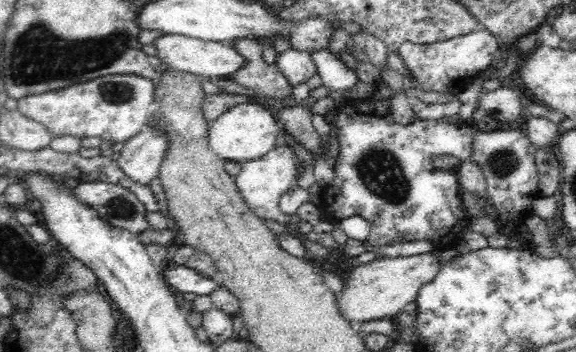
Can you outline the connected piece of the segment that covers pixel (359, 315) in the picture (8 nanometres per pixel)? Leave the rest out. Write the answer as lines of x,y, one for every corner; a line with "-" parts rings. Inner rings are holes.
422,252
421,255
396,256
380,258
364,263
352,271
345,279
345,289
337,295
340,314
348,318
350,323
359,326
366,321
384,319
404,309
411,301
415,301
420,289
431,283
442,270
442,261
434,253

